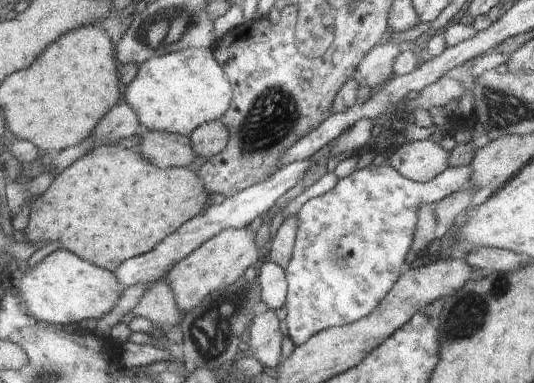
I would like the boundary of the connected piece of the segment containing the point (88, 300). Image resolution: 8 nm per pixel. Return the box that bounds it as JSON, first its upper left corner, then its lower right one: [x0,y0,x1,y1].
[16,248,125,328]

